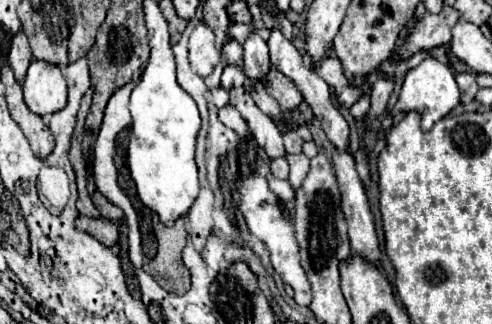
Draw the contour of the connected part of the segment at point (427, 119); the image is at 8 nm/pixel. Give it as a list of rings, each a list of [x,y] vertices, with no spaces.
[[[426,58],[420,66],[412,68],[406,76],[404,76],[404,86],[400,92],[400,98],[394,106],[394,114],[398,112],[410,112],[416,110],[422,116],[422,130],[428,132],[440,118],[444,118],[448,112],[452,112],[456,106],[460,104],[460,92],[458,92],[458,84],[454,80],[454,74],[450,70],[450,66],[438,62],[436,58]]]

